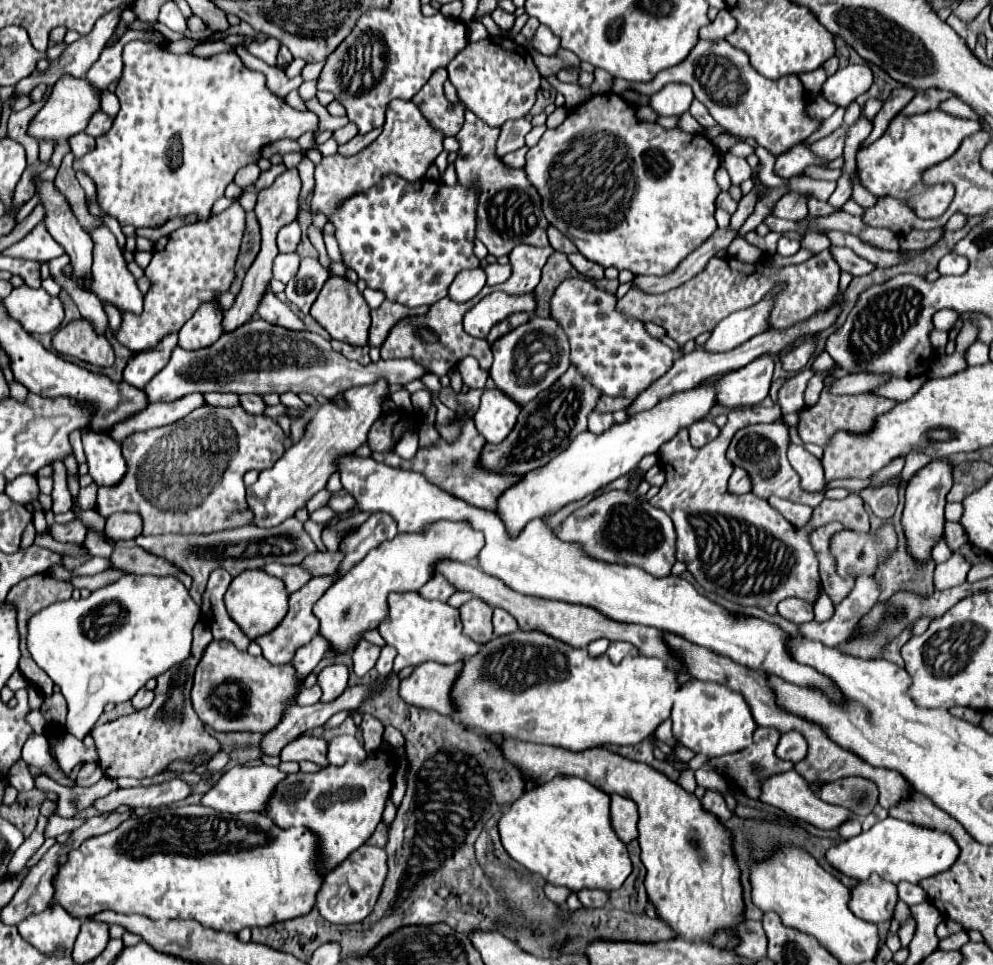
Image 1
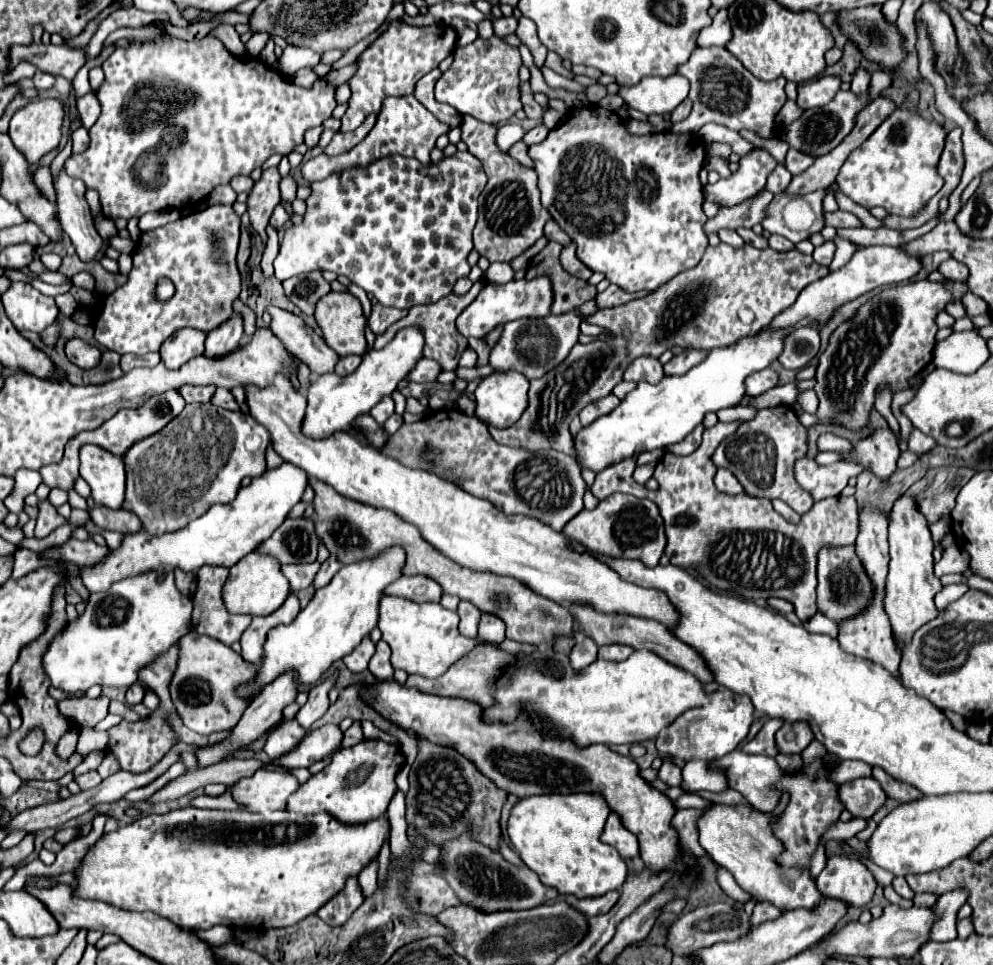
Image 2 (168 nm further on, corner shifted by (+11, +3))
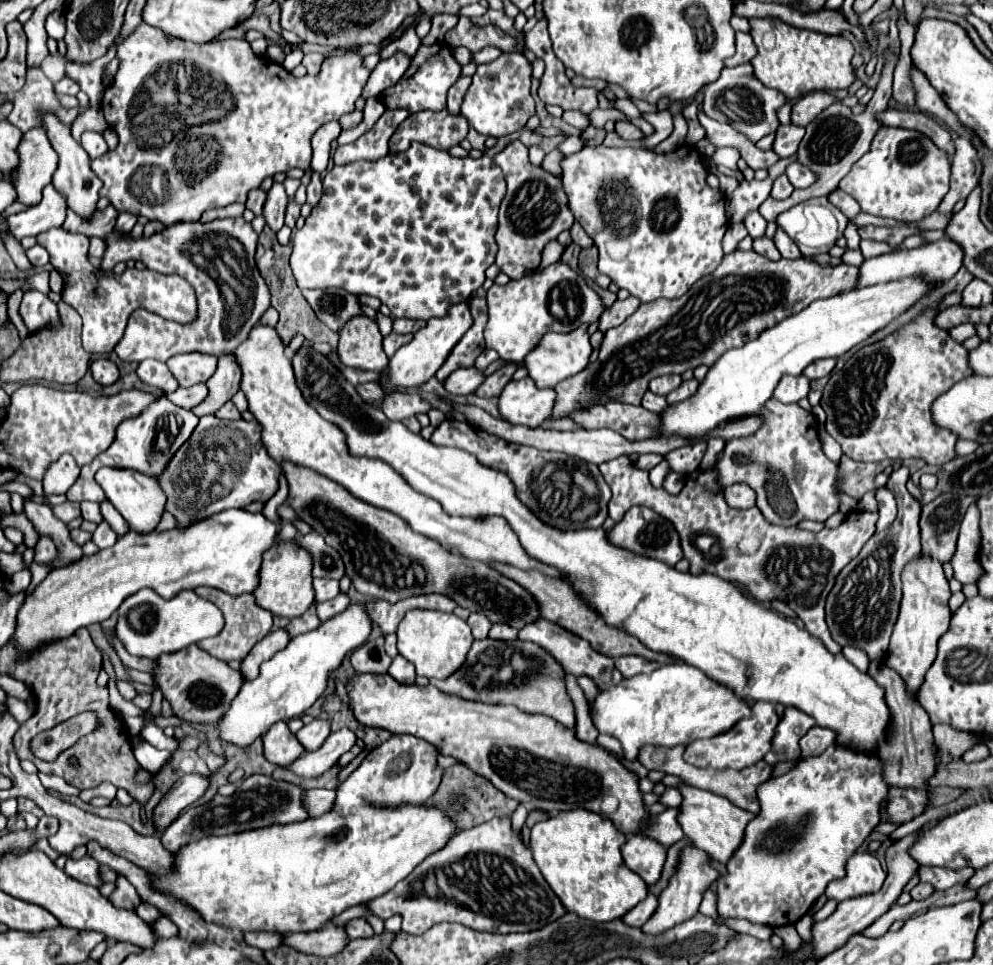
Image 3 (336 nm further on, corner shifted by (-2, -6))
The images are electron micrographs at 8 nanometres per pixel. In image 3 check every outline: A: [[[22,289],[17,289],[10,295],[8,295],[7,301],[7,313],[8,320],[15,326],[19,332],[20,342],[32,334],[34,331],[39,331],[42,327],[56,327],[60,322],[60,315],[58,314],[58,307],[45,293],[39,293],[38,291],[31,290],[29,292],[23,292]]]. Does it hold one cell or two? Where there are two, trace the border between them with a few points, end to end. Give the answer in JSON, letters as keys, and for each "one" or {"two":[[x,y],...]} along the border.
{"A":{"two":[[24,293],[21,297],[19,314],[30,333]]}}

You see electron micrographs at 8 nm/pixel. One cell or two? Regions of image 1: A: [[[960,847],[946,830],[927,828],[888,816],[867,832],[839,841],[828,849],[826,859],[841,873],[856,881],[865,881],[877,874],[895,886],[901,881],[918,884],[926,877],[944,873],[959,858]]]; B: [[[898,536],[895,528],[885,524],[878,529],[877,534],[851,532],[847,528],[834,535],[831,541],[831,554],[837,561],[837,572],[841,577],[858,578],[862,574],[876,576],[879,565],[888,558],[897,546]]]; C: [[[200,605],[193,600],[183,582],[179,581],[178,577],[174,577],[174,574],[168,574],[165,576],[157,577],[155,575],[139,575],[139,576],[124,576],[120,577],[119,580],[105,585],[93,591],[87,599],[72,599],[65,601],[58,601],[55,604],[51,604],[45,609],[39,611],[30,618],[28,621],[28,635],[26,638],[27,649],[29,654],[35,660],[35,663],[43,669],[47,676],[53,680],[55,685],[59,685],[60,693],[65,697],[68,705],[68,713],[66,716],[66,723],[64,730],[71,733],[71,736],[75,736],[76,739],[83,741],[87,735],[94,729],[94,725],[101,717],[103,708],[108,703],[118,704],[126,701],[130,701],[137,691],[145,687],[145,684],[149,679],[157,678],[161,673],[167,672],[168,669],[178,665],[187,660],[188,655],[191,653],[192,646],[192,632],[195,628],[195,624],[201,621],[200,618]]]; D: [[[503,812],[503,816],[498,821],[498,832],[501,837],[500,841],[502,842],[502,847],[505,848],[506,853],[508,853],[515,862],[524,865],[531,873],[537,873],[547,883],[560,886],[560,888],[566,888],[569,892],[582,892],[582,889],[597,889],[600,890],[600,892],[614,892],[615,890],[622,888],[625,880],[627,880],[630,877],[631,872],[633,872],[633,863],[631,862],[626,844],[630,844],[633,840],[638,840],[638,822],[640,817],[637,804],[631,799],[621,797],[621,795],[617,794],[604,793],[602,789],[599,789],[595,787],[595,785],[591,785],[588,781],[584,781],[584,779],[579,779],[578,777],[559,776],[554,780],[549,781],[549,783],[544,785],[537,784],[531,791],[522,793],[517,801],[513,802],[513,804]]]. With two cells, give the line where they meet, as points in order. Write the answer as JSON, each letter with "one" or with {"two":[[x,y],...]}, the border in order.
{"A":"one","B":"one","C":"one","D":{"two":[[610,794],[611,826],[615,834],[625,844]]}}

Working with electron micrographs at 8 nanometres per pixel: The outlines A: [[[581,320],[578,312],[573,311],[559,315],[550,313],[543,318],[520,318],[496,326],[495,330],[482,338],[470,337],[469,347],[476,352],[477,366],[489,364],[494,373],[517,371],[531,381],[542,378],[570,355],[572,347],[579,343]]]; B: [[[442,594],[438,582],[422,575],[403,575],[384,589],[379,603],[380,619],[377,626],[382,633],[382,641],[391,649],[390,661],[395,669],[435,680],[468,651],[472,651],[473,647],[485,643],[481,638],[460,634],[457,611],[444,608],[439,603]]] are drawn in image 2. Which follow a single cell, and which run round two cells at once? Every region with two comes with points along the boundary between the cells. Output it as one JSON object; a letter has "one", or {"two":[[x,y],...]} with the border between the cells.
{"A":{"two":[[504,325],[499,338],[490,348],[488,363]]},"B":{"two":[[383,595],[398,595],[416,602],[438,602]]}}

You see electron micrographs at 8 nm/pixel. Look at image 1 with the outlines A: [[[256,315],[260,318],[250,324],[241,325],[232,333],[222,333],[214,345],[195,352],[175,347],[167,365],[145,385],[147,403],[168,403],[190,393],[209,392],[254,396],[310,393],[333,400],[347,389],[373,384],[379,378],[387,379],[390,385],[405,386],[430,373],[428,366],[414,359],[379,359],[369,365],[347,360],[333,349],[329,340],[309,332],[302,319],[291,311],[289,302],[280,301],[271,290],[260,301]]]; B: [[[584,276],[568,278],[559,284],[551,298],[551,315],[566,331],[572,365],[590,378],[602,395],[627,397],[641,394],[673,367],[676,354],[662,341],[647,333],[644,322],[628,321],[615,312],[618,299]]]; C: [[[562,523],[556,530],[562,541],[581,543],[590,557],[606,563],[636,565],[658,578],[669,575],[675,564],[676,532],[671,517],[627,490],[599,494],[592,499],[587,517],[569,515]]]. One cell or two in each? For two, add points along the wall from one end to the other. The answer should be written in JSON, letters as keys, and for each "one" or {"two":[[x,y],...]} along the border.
{"A":{"two":[[260,318],[295,331],[306,331]]},"B":"one","C":"one"}

